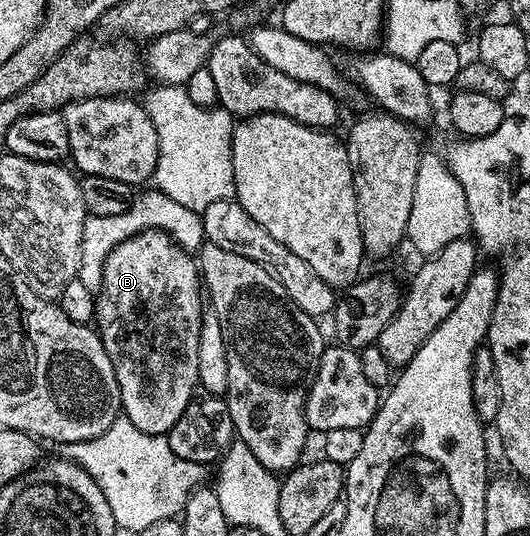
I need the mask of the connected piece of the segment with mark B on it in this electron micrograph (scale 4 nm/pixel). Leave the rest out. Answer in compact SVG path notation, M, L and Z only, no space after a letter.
M148 230L138 233L123 241L114 251L107 256L102 269L102 283L97 296L97 314L95 316L95 330L101 336L103 345L111 357L111 365L115 369L115 377L119 381L121 390L121 409L123 415L130 419L131 424L143 433L168 435L172 426L183 416L183 411L193 399L199 384L199 339L201 337L201 319L207 310L206 300L203 298L203 278L199 270L199 263L190 252L186 251L170 235L163 230Z

